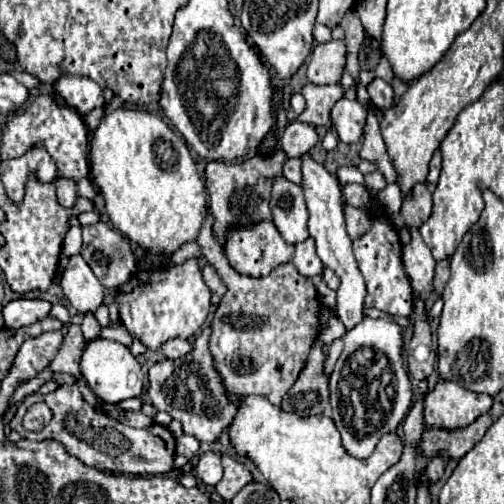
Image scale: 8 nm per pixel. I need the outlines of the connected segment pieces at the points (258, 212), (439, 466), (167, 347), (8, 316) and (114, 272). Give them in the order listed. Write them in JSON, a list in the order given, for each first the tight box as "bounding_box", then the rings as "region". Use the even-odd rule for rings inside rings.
[{"bounding_box":[206,150,286,244],"region":[[[276,150],[272,154],[256,154],[254,158],[242,162],[242,164],[226,164],[222,160],[208,162],[206,166],[206,190],[210,200],[210,210],[214,214],[214,230],[220,244],[224,244],[224,232],[238,224],[254,224],[260,220],[270,220],[270,186],[268,178],[272,174],[282,174],[282,164],[286,160],[286,154],[282,150]]]},{"bounding_box":[426,458,444,484],"region":[[[434,458],[434,460],[428,464],[428,468],[426,468],[426,478],[428,478],[428,482],[430,482],[430,484],[438,482],[442,474],[444,474],[444,460],[442,460],[442,458]]]},{"bounding_box":[162,338,192,360],"region":[[[174,338],[172,342],[166,342],[162,346],[162,354],[170,360],[176,360],[176,358],[182,358],[186,354],[192,352],[192,344],[188,340],[182,340],[182,338]]]},{"bounding_box":[2,300,50,328],"region":[[[12,300],[4,306],[2,316],[4,316],[4,326],[6,328],[24,328],[24,326],[32,326],[34,322],[46,318],[50,314],[50,304],[44,300]]]},{"bounding_box":[82,222,136,290],"region":[[[98,222],[82,228],[82,258],[92,268],[96,278],[110,290],[124,284],[136,270],[128,238],[112,230],[108,224]]]}]

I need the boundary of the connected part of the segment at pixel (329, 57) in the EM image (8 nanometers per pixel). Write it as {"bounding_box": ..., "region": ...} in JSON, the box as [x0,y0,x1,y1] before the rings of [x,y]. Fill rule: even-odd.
{"bounding_box":[308,40,346,84],"region":[[[330,40],[316,44],[308,62],[308,80],[312,84],[338,84],[346,64],[346,42]]]}

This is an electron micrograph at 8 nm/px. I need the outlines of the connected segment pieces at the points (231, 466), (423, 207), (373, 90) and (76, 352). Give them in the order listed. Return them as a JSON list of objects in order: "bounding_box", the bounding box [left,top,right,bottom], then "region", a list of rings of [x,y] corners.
[{"bounding_box":[216,456,252,500],"region":[[[222,456],[222,466],[224,466],[224,478],[216,486],[216,492],[222,498],[232,500],[234,494],[240,488],[244,488],[248,482],[252,482],[252,474],[244,464],[240,464],[240,462],[236,462],[236,460],[228,458],[228,456]]]},{"bounding_box":[392,184,432,228],"region":[[[416,184],[410,192],[410,196],[404,198],[400,214],[392,214],[392,222],[396,222],[396,228],[402,226],[416,226],[420,228],[432,214],[432,194],[428,192],[426,184]]]},{"bounding_box":[368,78,394,112],"region":[[[376,78],[374,82],[368,84],[368,94],[370,94],[370,100],[374,102],[374,106],[378,106],[382,112],[394,106],[392,86],[386,84],[386,82],[380,80],[380,78]]]},{"bounding_box":[50,324,86,382],"region":[[[70,324],[68,326],[68,334],[64,336],[60,354],[50,362],[50,370],[52,372],[66,372],[70,376],[74,376],[78,382],[84,382],[82,372],[80,372],[80,360],[82,352],[86,348],[86,342],[82,338],[82,330],[79,325]]]}]

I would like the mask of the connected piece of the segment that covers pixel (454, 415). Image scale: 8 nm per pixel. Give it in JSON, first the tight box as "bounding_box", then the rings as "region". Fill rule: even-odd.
{"bounding_box":[424,380,492,428],"region":[[[438,380],[424,396],[424,422],[434,428],[462,428],[492,406],[492,396],[470,392],[456,382]]]}

